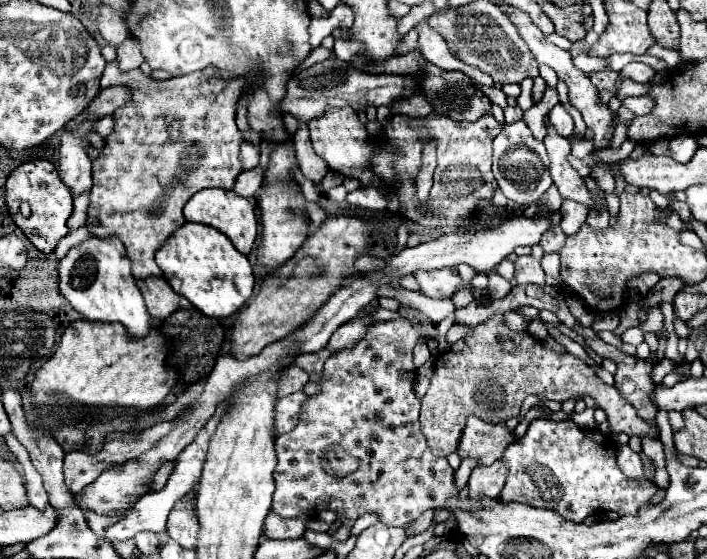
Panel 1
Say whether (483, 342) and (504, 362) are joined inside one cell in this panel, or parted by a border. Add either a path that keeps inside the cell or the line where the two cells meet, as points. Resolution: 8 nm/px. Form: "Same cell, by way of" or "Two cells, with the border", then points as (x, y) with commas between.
Same cell, by way of (493, 350)

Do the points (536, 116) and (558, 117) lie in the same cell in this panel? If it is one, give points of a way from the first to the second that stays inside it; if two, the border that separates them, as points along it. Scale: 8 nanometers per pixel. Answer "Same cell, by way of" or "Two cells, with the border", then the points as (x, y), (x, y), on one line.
Two cells, with the border (547, 124), (546, 120), (547, 115), (549, 115), (549, 111), (551, 111), (551, 109), (555, 105), (560, 104)

